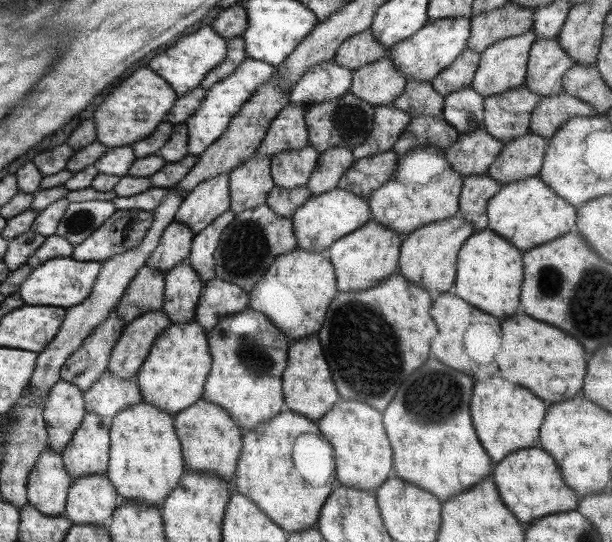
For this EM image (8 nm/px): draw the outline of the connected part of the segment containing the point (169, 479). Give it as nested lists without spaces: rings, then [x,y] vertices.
[[[141,400],[119,409],[108,425],[109,450],[105,476],[125,500],[159,507],[185,472],[171,415]]]

